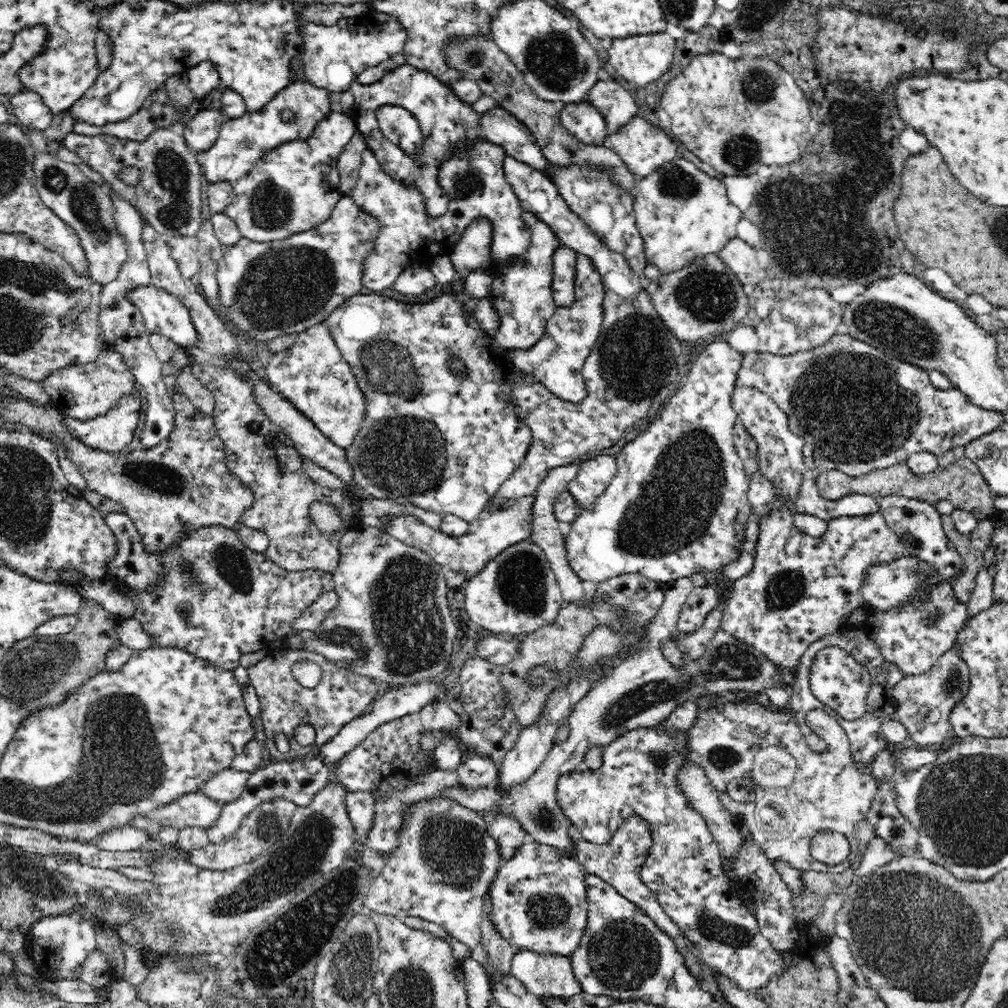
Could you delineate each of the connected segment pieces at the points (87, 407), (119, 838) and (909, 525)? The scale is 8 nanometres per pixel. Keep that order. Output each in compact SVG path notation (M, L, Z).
M109 348L91 363L58 369L39 384L42 391L56 403L56 410L83 421L106 414L122 397L134 395L140 388L124 358Z
M130 825L102 834L100 838L97 838L95 844L100 850L116 852L116 850L140 849L144 843L154 842L155 840L156 837L150 838L146 830Z
M888 495L876 499L879 513L885 518L887 525L902 538L902 542L912 542L908 550L927 564L944 580L951 580L959 575L962 568L962 557L954 547L954 543L946 537L944 526L940 521L940 513L931 503L925 500L909 499L900 495Z

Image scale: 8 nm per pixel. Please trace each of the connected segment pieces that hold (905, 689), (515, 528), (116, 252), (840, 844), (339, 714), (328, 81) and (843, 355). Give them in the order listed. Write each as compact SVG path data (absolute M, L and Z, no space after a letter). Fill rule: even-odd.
M950 649L925 674L907 675L895 686L893 697L897 708L896 717L916 744L930 748L948 738L951 730L948 714L958 704L958 700L966 696L968 682L968 665L964 664L956 649Z
M534 496L522 497L514 500L514 504L505 511L490 512L483 515L479 521L479 526L475 532L466 533L464 536L453 537L440 529L434 530L427 524L420 521L418 517L411 514L402 514L398 516L384 517L384 525L380 530L384 533L392 535L392 537L404 542L404 544L415 546L425 552L436 564L445 567L455 568L462 572L469 572L476 575L488 560L494 559L494 556L500 554L506 548L518 544L518 542L526 540L530 536L530 528L532 528L532 502Z
M48 152L34 156L33 172L35 187L42 202L70 225L80 238L80 244L88 260L86 276L102 285L112 282L127 259L127 246L116 226L115 206L110 193L107 192L108 187L88 179L76 164L60 160Z
M824 830L810 840L809 850L815 860L827 866L837 866L847 860L850 846L842 834Z
M281 649L270 653L268 658L265 657L246 670L250 684L258 695L259 717L268 740L265 751L277 761L303 759L314 755L322 744L330 742L343 726L371 707L376 694L380 692L375 679L354 672L349 663L331 662L310 650ZM302 659L312 660L322 669L321 681L313 689L304 688L291 674L291 666ZM304 724L312 726L315 731L314 741L308 745L300 745L294 736L294 730ZM278 732L285 734L290 741L291 747L285 753L278 751L273 745L274 734Z
M367 11L366 13L362 13L361 15L345 18L344 20L340 20L338 23L333 25L319 25L318 23L306 23L301 30L301 37L303 38L303 52L301 55L301 59L303 60L303 68L305 80L312 83L314 86L318 88L326 88L330 92L345 92L350 91L351 84L357 80L357 77L364 72L364 70L368 68L372 68L374 66L378 66L380 62L390 58L393 54L398 54L398 52L402 53L404 45L406 44L408 33L406 28L399 23L399 20L395 18L395 16L388 15L383 12L371 12Z
M848 334L834 335L826 344L818 346L818 348L810 349L808 352L798 352L789 356L772 355L762 352L752 352L743 356L742 364L740 364L740 370L738 370L737 383L742 387L750 387L758 389L762 393L768 395L777 405L788 415L788 424L790 431L794 434L802 437L804 442L804 463L807 466L807 470L803 474L802 486L799 488L798 498L795 500L795 511L800 514L810 514L821 518L822 520L832 521L832 518L838 518L836 516L836 510L824 510L824 508L832 508L830 504L834 502L826 502L822 500L822 497L818 495L818 489L816 486L816 480L818 476L821 476L826 471L840 471L844 472L851 477L859 477L864 473L869 473L874 469L885 469L890 465L898 463L906 463L906 460L918 452L930 452L932 456L940 459L949 450L952 450L955 446L966 446L972 440L976 440L982 436L982 434L988 434L992 432L1004 422L1004 416L1002 412L992 411L992 409L983 409L982 407L970 403L970 400L966 398L965 394L962 394L961 390L954 387L942 391L935 388L931 384L929 378L929 372L916 367L916 365L908 364L907 362L900 361L900 358L894 358L894 356L886 355L876 347L862 343L860 340L852 339L852 336Z

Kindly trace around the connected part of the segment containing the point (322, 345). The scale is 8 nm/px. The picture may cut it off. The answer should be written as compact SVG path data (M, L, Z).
M327 321L316 324L296 335L294 345L268 357L266 375L270 385L302 411L333 444L343 451L350 448L355 434L364 422L366 397L358 387L346 359L338 349Z

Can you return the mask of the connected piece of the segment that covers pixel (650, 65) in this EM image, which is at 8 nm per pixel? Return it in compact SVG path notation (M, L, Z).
M665 32L614 39L610 49L607 50L607 67L622 82L628 81L638 86L646 86L656 80L664 82L670 76L674 50L675 40Z

